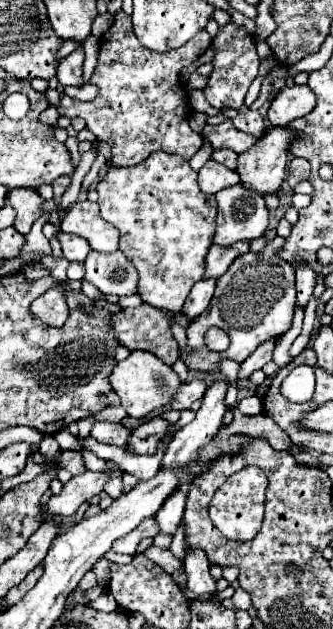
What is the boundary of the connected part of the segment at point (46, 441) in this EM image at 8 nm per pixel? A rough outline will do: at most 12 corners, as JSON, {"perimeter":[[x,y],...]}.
{"perimeter":[[45,435],[39,449],[47,459],[61,453],[55,437]]}

